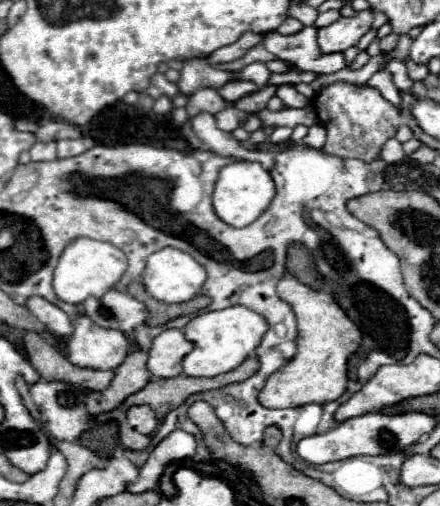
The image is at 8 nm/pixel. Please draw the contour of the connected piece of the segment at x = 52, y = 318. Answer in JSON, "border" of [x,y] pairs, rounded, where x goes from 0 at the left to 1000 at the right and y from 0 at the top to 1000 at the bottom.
{"border":[[[75,585],[61,593],[57,609],[70,613],[102,644],[111,656],[120,656],[125,664],[161,664],[166,660],[166,636],[180,628],[180,625],[193,625],[189,621],[189,597],[184,601],[170,601],[175,605],[175,625],[161,632],[139,609],[130,609],[125,601],[107,597],[102,589],[93,585]]]}

